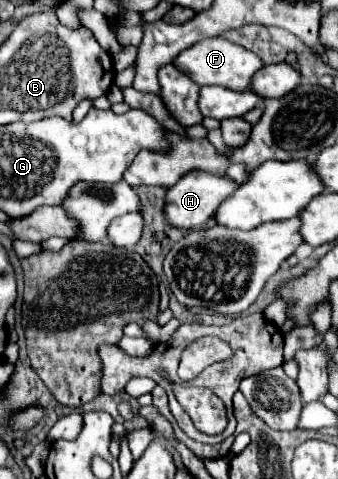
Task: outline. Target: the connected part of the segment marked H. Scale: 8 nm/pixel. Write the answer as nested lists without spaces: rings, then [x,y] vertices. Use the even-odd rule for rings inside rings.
[[[195,169],[191,173],[187,173],[175,187],[171,187],[167,191],[167,197],[165,197],[165,215],[167,215],[167,219],[169,219],[169,223],[173,227],[181,227],[181,229],[203,227],[215,215],[217,205],[221,205],[237,187],[239,187],[239,183],[235,183],[227,175]]]

